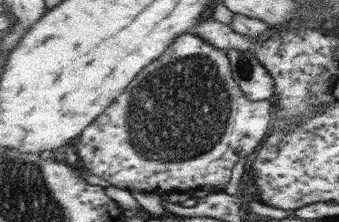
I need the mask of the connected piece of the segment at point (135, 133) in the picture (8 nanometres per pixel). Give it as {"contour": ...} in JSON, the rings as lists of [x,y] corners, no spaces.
{"contour":[[[183,33],[174,41],[174,45],[170,45],[170,49],[167,49],[166,53],[153,63],[155,65],[149,65],[142,73],[139,73],[139,76],[135,78],[126,93],[120,96],[114,104],[111,104],[77,139],[75,143],[76,151],[84,167],[89,169],[93,175],[99,176],[107,180],[111,185],[125,190],[143,189],[157,193],[157,191],[173,191],[173,189],[177,189],[177,191],[184,192],[187,190],[194,191],[199,189],[199,187],[208,185],[215,191],[217,187],[231,183],[233,167],[243,157],[249,157],[261,145],[265,135],[269,133],[269,129],[271,129],[269,123],[273,121],[273,111],[271,111],[273,103],[269,99],[265,101],[247,99],[245,93],[239,88],[238,83],[235,82],[234,66],[231,64],[231,57],[228,56],[228,53],[224,49],[211,45],[211,42],[205,41],[197,34]]]}

